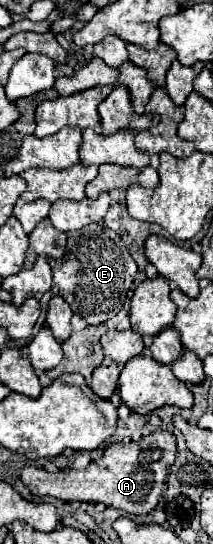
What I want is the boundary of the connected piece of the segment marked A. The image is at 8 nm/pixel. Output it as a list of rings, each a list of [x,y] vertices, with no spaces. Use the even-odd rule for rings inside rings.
[[[168,431],[154,433],[144,437],[142,441],[134,441],[130,445],[112,443],[104,449],[98,461],[92,461],[84,471],[56,471],[50,473],[38,467],[24,467],[20,479],[30,489],[32,495],[52,495],[62,501],[88,501],[88,503],[104,503],[118,509],[124,509],[134,515],[150,513],[160,501],[170,465],[176,457],[174,435]]]

